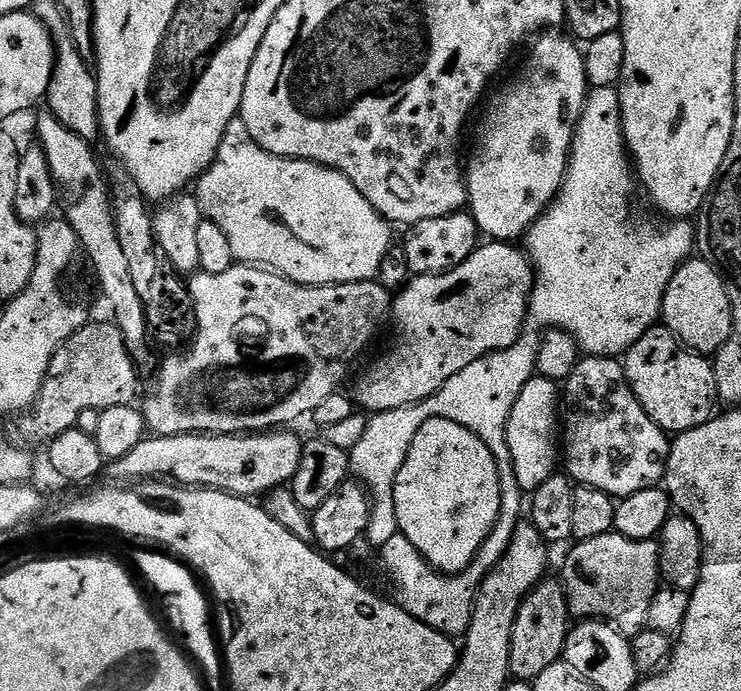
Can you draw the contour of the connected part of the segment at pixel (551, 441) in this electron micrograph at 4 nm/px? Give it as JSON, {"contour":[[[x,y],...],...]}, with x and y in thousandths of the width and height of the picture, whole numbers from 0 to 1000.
{"contour":[[[725,541],[704,559],[704,570],[699,570],[694,593],[688,593],[683,634],[688,640],[688,663],[694,663],[699,703],[709,709],[722,709],[737,692],[752,687],[753,638],[758,631],[758,602],[753,595],[757,585],[758,567],[752,551]]]}

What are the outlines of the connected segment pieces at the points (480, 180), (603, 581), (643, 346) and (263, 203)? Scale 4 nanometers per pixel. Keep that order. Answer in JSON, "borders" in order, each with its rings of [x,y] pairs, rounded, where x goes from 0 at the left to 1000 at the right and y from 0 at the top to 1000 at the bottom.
{"borders":[[[[729,49],[722,54],[723,65],[718,69],[718,77],[713,81],[713,88],[707,93],[707,100],[698,107],[696,116],[691,116],[664,146],[657,146],[656,155],[652,158],[653,175],[648,179],[648,198],[642,203],[642,216],[637,220],[637,233],[629,237],[629,265],[632,269],[632,294],[634,311],[642,318],[642,327],[648,331],[655,343],[663,344],[669,350],[696,350],[711,337],[719,321],[731,313],[740,300],[745,297],[745,289],[753,279],[756,271],[761,268],[761,253],[767,245],[767,226],[772,220],[772,201],[777,192],[777,184],[783,175],[783,166],[788,158],[788,148],[794,143],[795,126],[791,113],[791,101],[788,100],[788,78],[765,51],[745,52],[750,49]]],[[[830,767],[807,779],[785,781],[771,789],[761,810],[758,844],[767,867],[767,884],[779,899],[812,897],[845,922],[854,922],[870,909],[877,889],[877,871],[885,852],[892,849],[891,790],[885,781],[852,781]]],[[[887,472],[866,483],[842,511],[839,525],[861,582],[866,582],[866,593],[872,593],[896,625],[930,625],[960,608],[968,595],[962,522],[954,514],[924,504],[901,475]]],[[[323,171],[305,182],[305,194],[291,219],[291,233],[262,266],[265,297],[274,317],[289,321],[310,349],[320,378],[378,395],[404,411],[466,411],[507,405],[516,373],[532,357],[530,326],[483,281],[483,269],[456,246],[417,232],[387,232],[366,226],[348,211]]]]}

